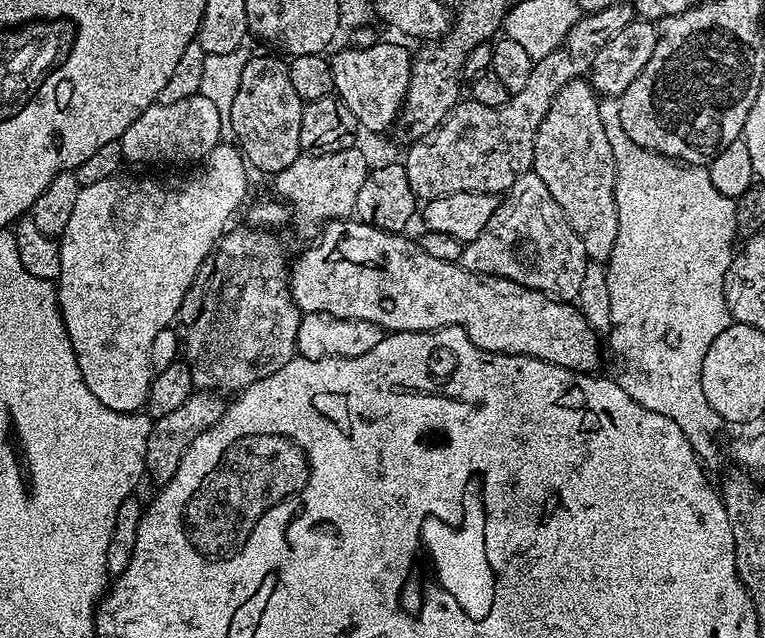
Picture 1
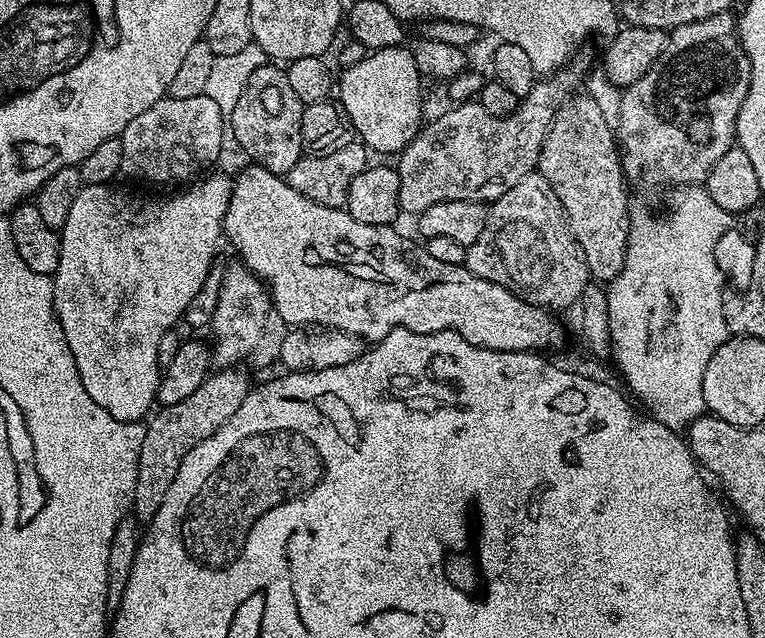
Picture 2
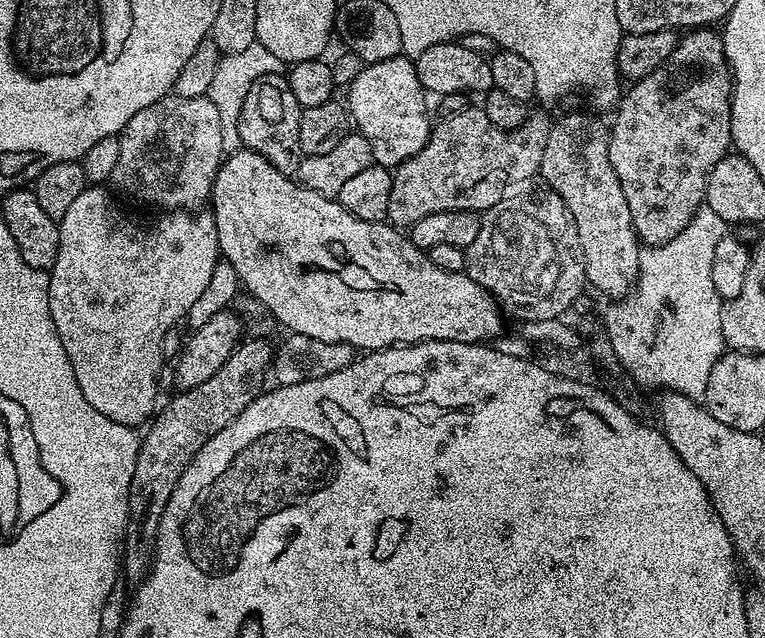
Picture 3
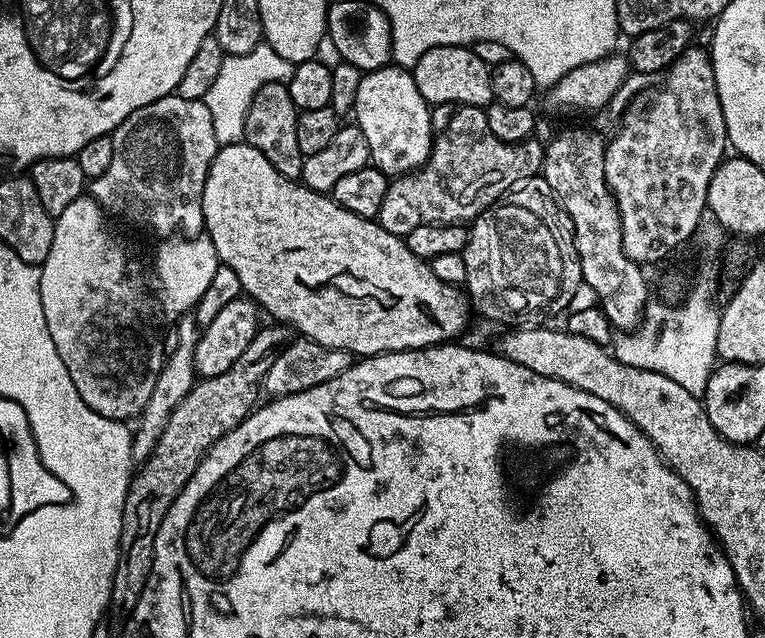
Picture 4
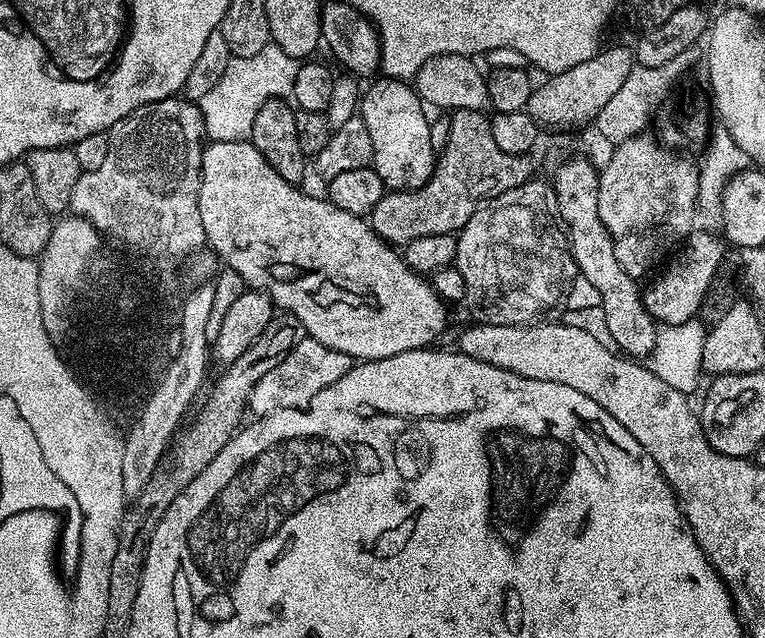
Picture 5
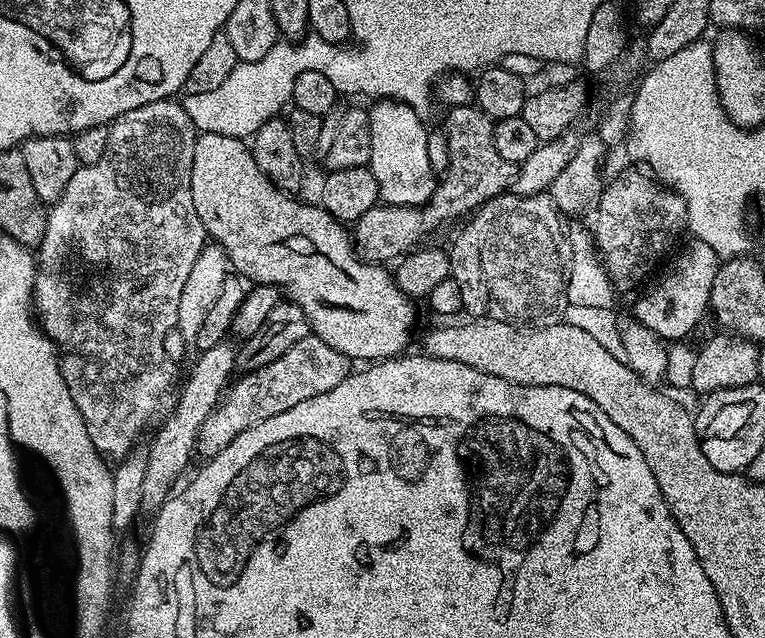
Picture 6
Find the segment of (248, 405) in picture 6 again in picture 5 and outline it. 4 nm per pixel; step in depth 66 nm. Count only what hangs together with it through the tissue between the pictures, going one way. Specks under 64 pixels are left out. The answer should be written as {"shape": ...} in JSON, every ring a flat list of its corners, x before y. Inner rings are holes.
{"shape":[[305,338,300,340,283,356,267,374,262,374,254,386,254,390,248,399,247,411,253,412,253,417,269,416,278,410,290,410,291,408,303,408,326,386,334,386,342,374,352,369,353,359,351,356,342,354,338,350,330,350,330,346,322,346,322,342]]}

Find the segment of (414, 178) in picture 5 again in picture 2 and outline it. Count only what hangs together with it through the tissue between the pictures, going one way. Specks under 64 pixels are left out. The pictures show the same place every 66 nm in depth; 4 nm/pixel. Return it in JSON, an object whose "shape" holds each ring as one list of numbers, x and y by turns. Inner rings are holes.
{"shape":[[408,46,369,51,357,65,339,73,338,103,346,110,346,114,350,114,357,137,373,153,399,154,420,131,420,82,421,72,416,65,413,49]]}

